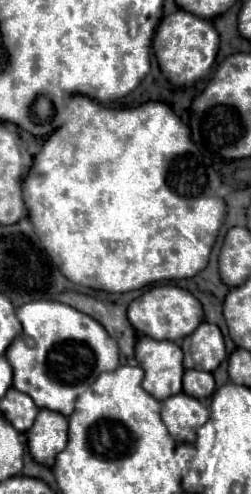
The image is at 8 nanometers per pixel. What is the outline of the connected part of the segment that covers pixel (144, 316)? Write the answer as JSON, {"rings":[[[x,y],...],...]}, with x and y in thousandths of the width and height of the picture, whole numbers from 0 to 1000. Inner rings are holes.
{"rings":[[[622,577],[590,585],[566,601],[534,605],[510,621],[510,646],[550,670],[550,678],[582,678],[629,690],[725,690],[741,678],[757,678],[813,646],[805,613],[741,585],[717,585],[701,577]]]}

